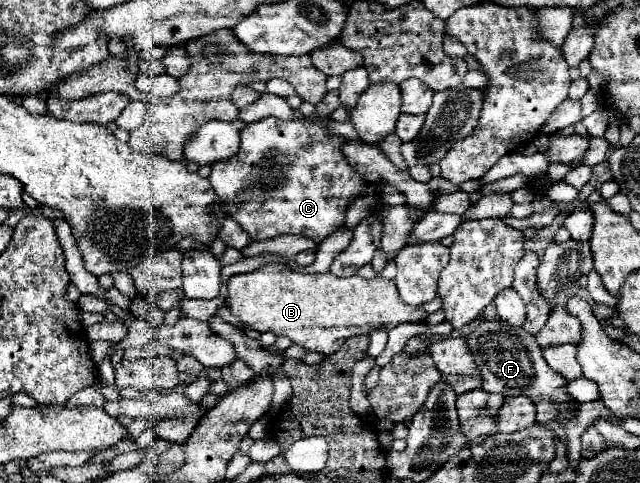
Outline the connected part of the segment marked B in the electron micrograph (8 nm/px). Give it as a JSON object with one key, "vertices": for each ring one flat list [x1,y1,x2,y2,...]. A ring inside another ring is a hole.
{"vertices":[[271,263,265,265,263,269,255,273,245,273,245,275,233,275,229,279,229,291,227,291,227,307,231,309,233,315,243,319,247,327,259,331,259,333,275,333,275,335,285,335,293,339,295,345,301,345,307,351,315,351,321,355,331,355,335,353,349,337,355,335,369,335,371,331,377,329,393,329,401,323,425,323,429,313,423,307,411,307,405,305,397,293,395,281,383,279,381,275,373,279,363,279,361,275,353,277,335,277,333,273,313,273,313,275,301,275,289,271,281,263]]}

